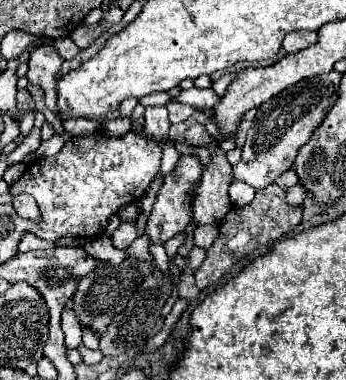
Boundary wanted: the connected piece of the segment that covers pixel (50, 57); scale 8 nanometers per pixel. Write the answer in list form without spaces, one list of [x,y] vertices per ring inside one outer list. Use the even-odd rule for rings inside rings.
[[[37,46],[29,58],[29,84],[41,86],[47,98],[55,98],[55,74],[61,68],[63,60],[57,54],[55,46]]]

